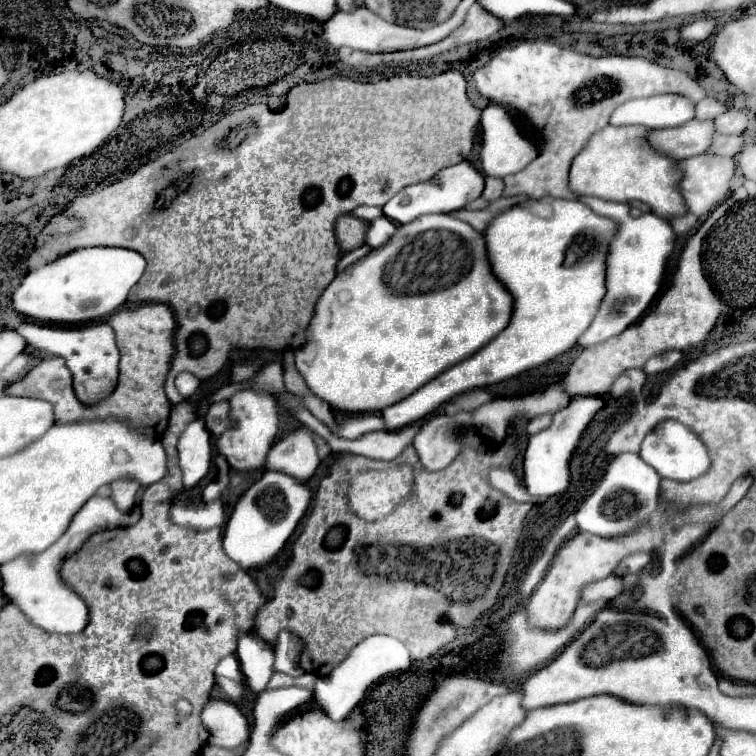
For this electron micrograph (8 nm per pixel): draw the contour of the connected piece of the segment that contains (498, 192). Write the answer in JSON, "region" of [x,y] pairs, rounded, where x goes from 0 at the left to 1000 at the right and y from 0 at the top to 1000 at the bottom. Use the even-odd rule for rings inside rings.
{"region":[[[643,235],[643,249],[640,249],[640,257],[638,262],[651,267],[651,265],[659,265],[667,254],[667,238],[661,235]]]}

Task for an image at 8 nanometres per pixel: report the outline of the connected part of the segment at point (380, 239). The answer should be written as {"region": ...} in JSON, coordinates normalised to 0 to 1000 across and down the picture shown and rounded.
{"region":[[[505,286],[505,288],[500,288],[500,291],[495,291],[489,296],[487,312],[484,312],[484,323],[492,325],[492,328],[503,328],[503,325],[508,325],[519,315],[521,307],[524,307],[521,294],[516,294],[513,288]]]}

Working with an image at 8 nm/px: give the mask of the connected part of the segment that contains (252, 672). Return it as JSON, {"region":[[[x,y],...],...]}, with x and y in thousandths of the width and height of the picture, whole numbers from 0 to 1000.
{"region":[[[320,839],[315,844],[315,860],[312,868],[320,876],[320,889],[325,894],[328,910],[333,913],[336,921],[352,913],[352,905],[360,894],[360,878],[362,878],[362,865],[357,854],[344,844],[333,839]]]}

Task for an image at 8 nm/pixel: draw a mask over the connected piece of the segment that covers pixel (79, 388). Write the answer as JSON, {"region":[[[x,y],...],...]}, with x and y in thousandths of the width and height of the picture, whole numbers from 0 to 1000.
{"region":[[[29,426],[21,434],[24,442],[34,447],[34,452],[50,463],[66,466],[71,471],[82,471],[98,495],[98,519],[111,534],[124,534],[135,526],[140,526],[153,513],[156,500],[156,458],[153,458],[153,442],[148,439],[148,431],[143,426],[111,431],[111,434],[69,434],[69,431],[53,431],[42,426]]]}

